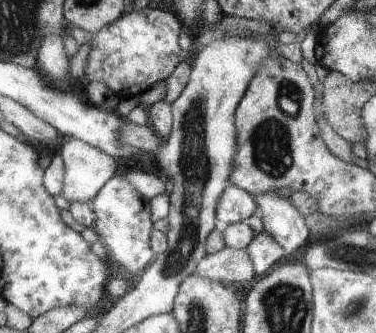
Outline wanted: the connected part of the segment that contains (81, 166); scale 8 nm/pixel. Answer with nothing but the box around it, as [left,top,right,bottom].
[59,138,120,205]

